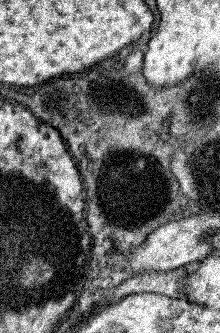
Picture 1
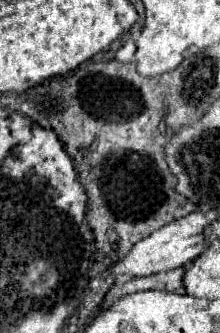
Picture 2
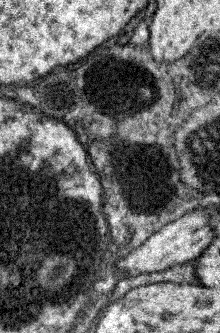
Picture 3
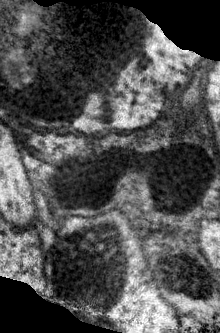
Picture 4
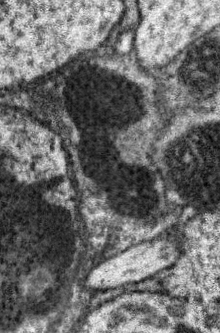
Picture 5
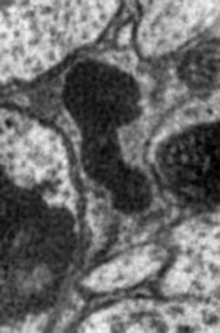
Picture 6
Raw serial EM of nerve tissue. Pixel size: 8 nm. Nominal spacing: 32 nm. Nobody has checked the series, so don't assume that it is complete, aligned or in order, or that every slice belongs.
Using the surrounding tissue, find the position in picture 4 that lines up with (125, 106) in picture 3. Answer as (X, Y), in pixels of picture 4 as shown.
(159, 178)

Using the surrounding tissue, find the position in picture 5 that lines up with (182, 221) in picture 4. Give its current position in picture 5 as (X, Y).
(148, 88)

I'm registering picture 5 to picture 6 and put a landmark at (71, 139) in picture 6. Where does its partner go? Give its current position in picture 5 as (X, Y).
(67, 140)

